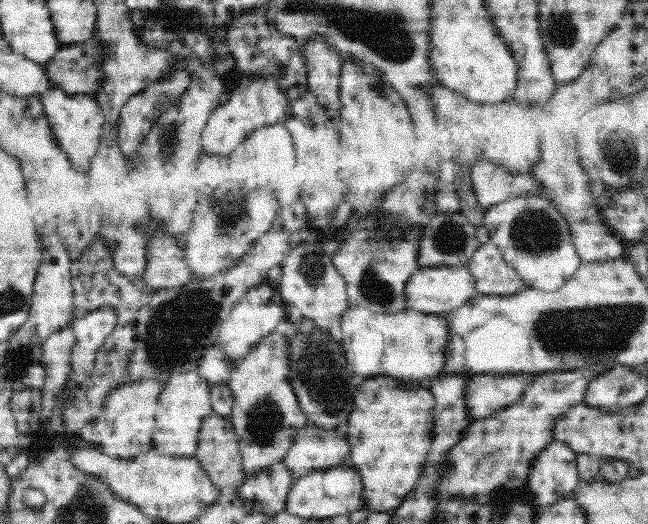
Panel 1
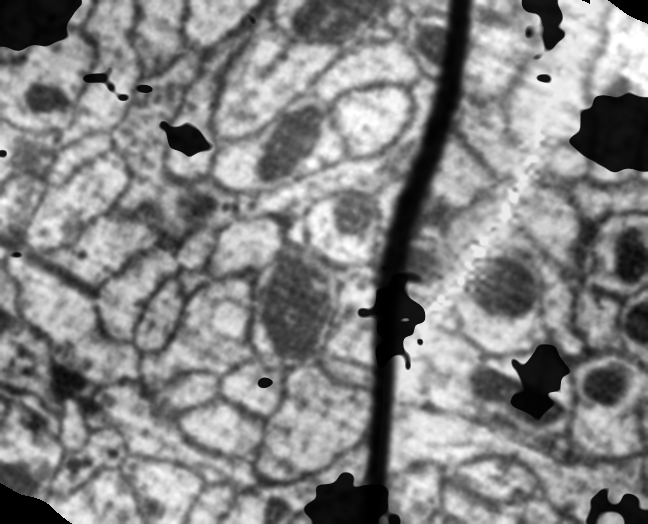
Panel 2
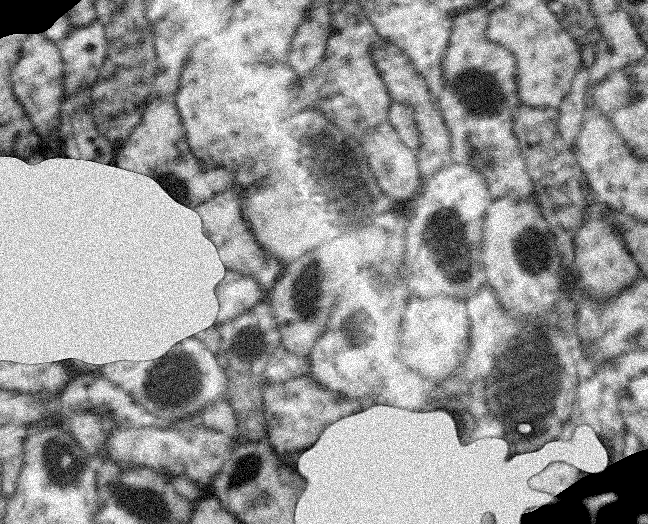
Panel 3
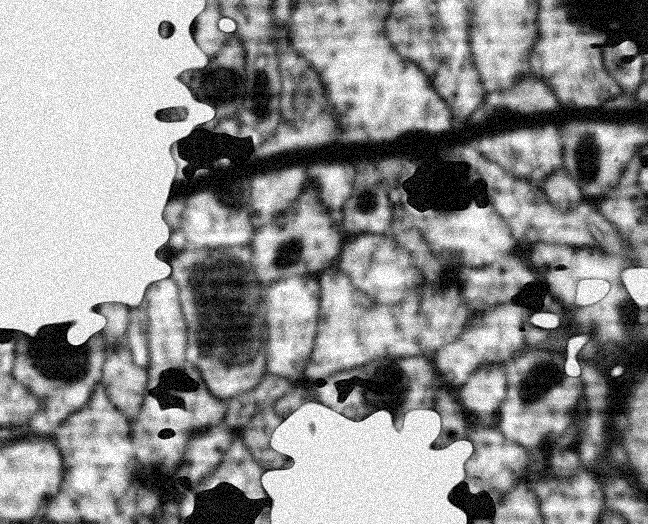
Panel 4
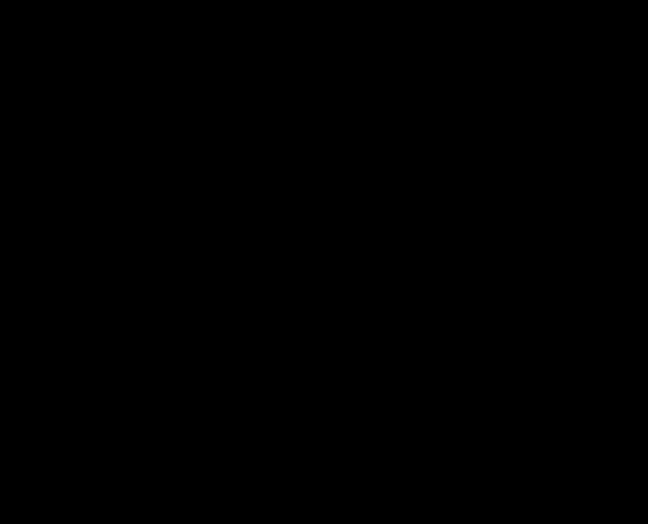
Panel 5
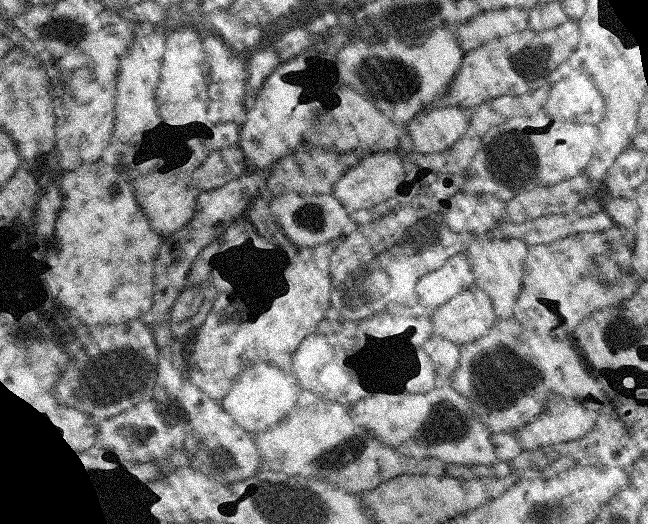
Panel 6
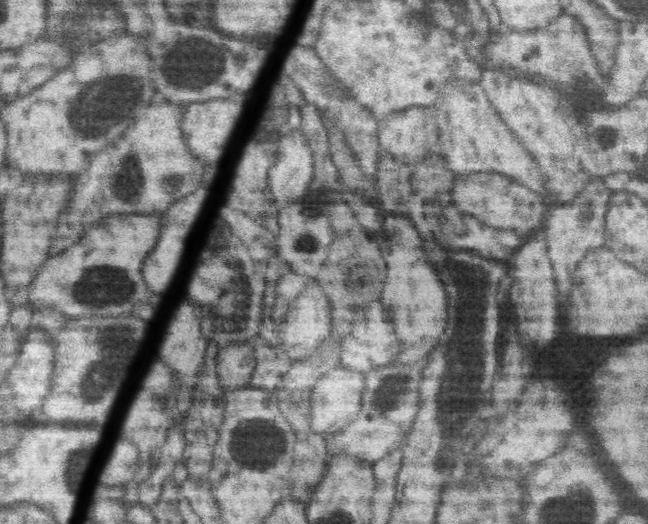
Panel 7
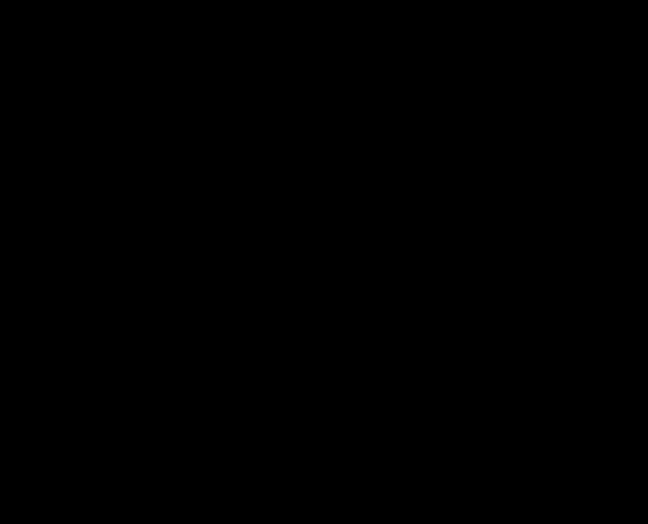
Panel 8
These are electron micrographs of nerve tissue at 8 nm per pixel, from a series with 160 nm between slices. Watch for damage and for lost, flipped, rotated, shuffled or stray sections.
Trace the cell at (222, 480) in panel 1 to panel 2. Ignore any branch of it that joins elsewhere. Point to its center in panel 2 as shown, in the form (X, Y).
(162, 315)

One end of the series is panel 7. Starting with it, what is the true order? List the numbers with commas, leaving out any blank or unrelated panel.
7, 6, 4, 3, 2, 1

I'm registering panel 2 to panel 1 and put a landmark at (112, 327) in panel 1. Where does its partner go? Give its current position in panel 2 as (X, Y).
(134, 181)

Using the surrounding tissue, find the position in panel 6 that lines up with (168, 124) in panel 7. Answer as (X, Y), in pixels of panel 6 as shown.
(284, 451)

